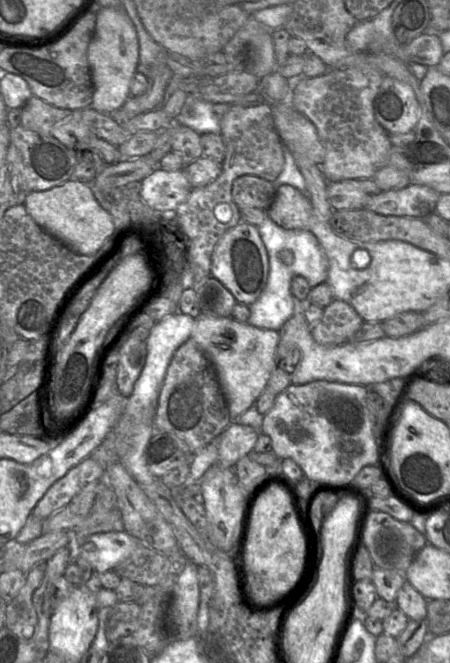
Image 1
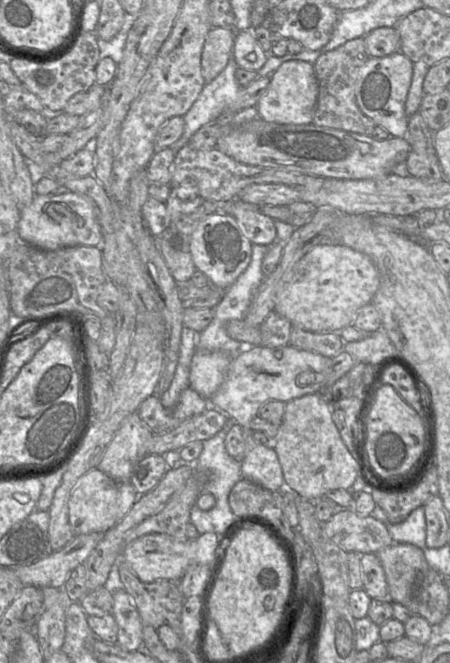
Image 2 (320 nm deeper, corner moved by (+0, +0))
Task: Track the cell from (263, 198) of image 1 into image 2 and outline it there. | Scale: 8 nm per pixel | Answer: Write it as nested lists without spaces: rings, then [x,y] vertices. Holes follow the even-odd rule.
[[[236,198],[226,212],[236,218],[243,234],[253,244],[270,246],[278,241],[274,219],[263,214],[257,205]]]

